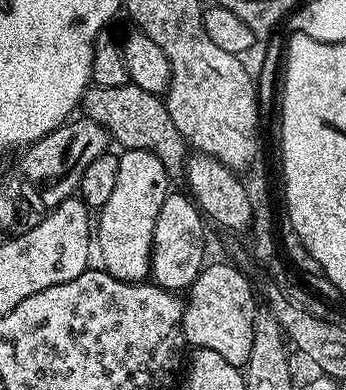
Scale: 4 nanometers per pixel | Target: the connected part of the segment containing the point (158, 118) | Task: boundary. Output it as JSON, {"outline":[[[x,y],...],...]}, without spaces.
{"outline":[[[131,83],[122,87],[93,84],[84,92],[82,113],[108,130],[109,138],[115,144],[117,141],[121,150],[150,151],[150,155],[158,155],[158,159],[162,159],[169,178],[180,179],[185,176],[185,162],[190,156],[190,146],[178,127],[174,127],[174,119],[170,119],[167,104],[157,94],[142,91],[142,87]]]}

